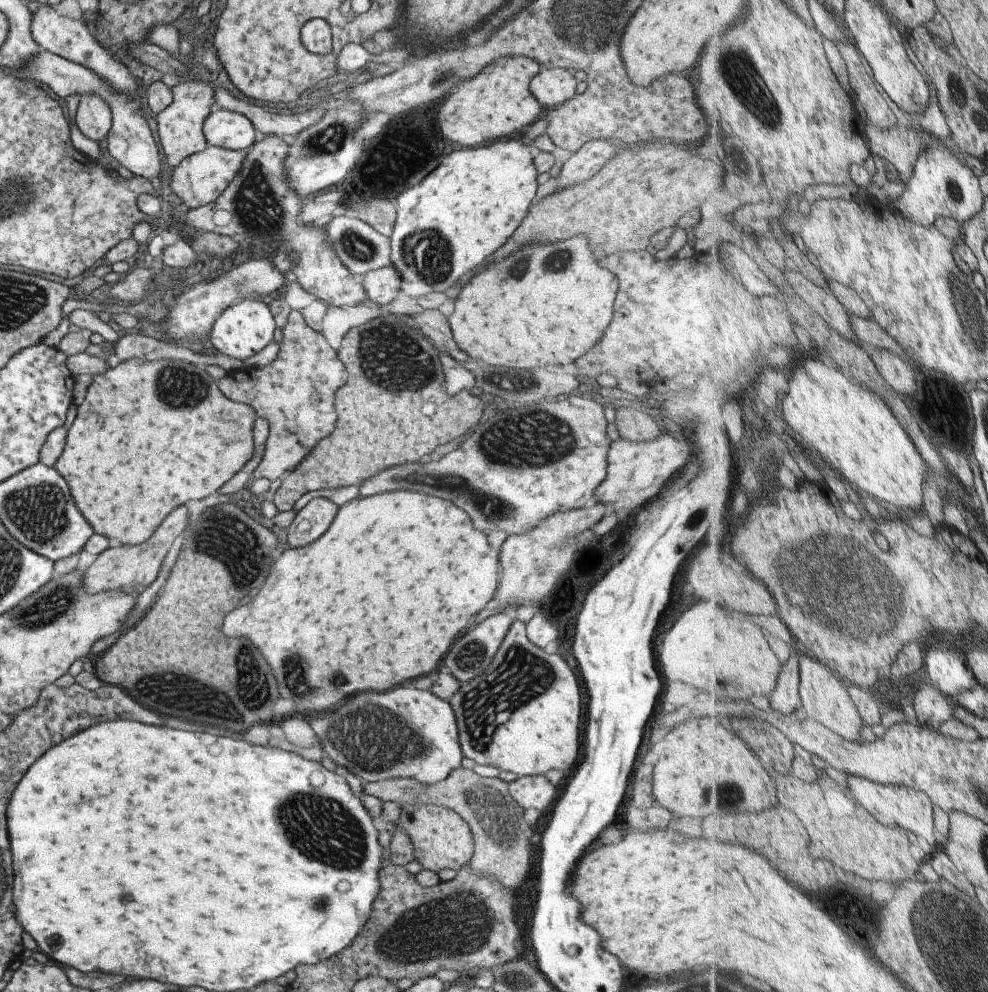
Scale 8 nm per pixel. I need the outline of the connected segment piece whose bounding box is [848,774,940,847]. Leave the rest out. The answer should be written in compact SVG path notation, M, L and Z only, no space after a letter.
M856 774L848 775L848 783L852 794L870 812L874 812L874 816L878 816L878 820L882 820L884 824L888 824L890 827L904 827L908 832L924 837L934 847L940 844L934 822L936 806L932 804L933 800L926 792L904 785L885 785L884 783L870 780L870 778L856 776Z

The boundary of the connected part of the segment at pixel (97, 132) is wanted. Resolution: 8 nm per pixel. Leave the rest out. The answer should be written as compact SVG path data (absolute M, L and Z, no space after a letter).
M86 94L79 101L74 118L80 132L88 139L101 142L109 135L112 126L110 106L96 94Z

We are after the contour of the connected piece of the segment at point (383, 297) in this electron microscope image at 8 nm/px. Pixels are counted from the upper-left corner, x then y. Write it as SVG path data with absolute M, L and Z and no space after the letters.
M391 266L367 272L362 281L367 299L373 305L392 302L400 292L400 283L399 275Z

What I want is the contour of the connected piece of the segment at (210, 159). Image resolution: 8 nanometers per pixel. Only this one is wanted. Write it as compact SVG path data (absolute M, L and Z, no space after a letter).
M212 145L192 156L185 158L172 173L170 188L182 205L190 209L206 206L214 202L222 194L222 191L230 184L230 181L238 174L246 154L242 151L223 149Z

